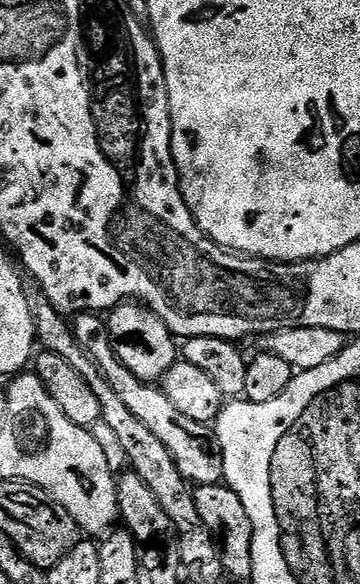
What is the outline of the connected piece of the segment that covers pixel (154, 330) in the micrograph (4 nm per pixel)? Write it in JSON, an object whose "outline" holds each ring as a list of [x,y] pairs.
{"outline":[[[139,304],[114,306],[112,310],[108,311],[107,318],[109,318],[109,323],[105,326],[106,332],[109,333],[107,338],[119,364],[129,374],[135,375],[140,382],[153,384],[164,379],[165,373],[179,358],[178,343],[175,341],[174,335],[169,333],[168,328],[147,308]]]}

